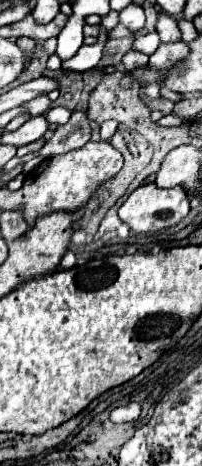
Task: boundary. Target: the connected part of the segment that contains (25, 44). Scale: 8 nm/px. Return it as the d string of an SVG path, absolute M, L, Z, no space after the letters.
M20 37L16 40L17 46L25 52L25 66L23 70L29 68L29 62L33 60L33 48L35 48L35 40L31 40L29 37Z

